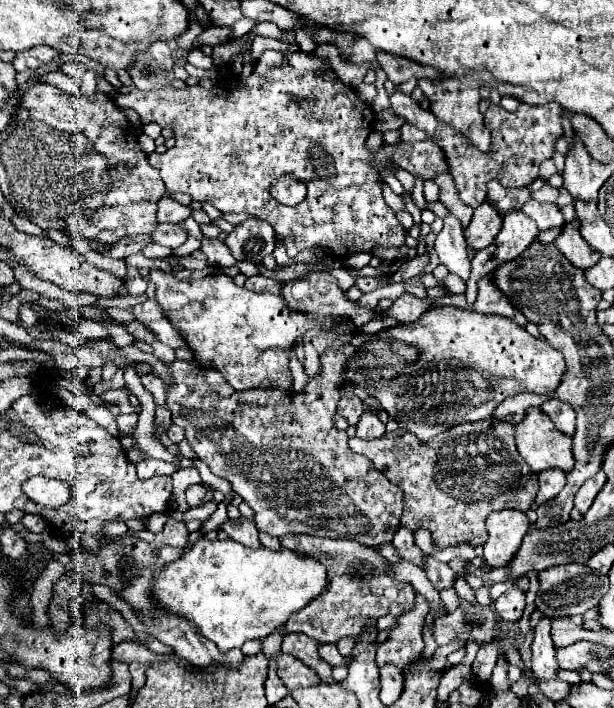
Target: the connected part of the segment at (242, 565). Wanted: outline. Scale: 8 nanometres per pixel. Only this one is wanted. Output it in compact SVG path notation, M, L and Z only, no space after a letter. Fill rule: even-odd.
M200 538L190 550L184 552L180 560L166 564L154 576L152 598L162 610L194 620L200 634L212 640L220 648L220 652L228 652L232 648L242 648L242 644L248 640L266 638L268 634L276 632L288 622L294 612L300 612L308 602L318 598L326 590L326 586L328 578L324 566L310 556L298 554L296 550L288 550L284 546L280 546L278 550L270 550L264 546L246 548L232 538L224 542Z

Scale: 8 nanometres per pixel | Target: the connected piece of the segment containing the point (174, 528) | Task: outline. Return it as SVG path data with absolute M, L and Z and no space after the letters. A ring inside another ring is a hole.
M172 516L168 518L168 522L164 524L162 532L154 534L150 530L140 530L136 532L138 538L142 538L144 542L156 542L156 544L168 544L168 546L180 546L180 548L190 548L190 542L188 542L188 528L184 522L176 522L172 520Z

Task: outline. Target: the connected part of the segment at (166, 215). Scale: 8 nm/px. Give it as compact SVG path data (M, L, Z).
M164 194L164 198L158 202L158 222L170 222L170 224L180 224L192 214L190 206L178 204L170 194Z

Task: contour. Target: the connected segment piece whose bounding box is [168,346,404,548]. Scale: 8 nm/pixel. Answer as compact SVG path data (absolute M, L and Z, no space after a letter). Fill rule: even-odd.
M346 346L338 352L324 354L322 374L312 378L302 394L282 390L236 392L228 398L226 410L192 410L190 414L180 414L178 404L174 400L168 400L174 424L186 430L188 444L210 466L210 470L216 476L226 478L232 484L234 492L242 496L244 502L254 510L254 522L260 532L268 532L276 538L284 534L348 538L370 548L392 542L404 510L400 488L388 482L388 478L384 478L384 474L380 474L368 458L358 456L348 448L346 432L332 432L332 416L340 398L340 380L344 364L352 358L352 350L352 346ZM288 418L294 418L294 428L288 428Z

